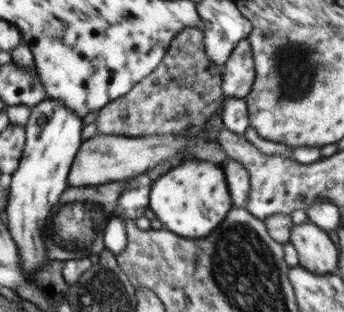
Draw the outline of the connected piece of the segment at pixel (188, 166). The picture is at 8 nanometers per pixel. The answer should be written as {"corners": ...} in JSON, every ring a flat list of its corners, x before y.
{"corners":[[182,160,154,179,150,191,150,208,167,230,184,239,207,237,231,209,231,197,221,166,213,161]]}

